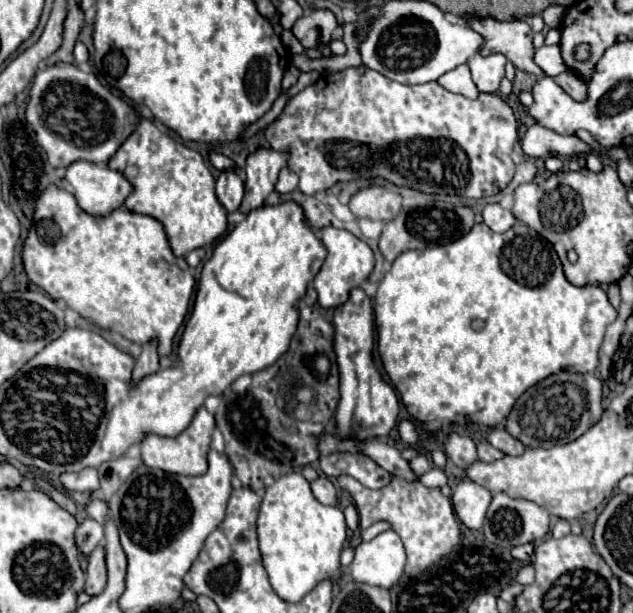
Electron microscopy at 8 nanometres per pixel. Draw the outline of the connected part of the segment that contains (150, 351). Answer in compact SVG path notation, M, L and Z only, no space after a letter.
M146 343L142 347L142 355L136 359L136 367L132 373L132 383L138 383L146 375L152 375L158 371L158 353L156 353L156 343Z

